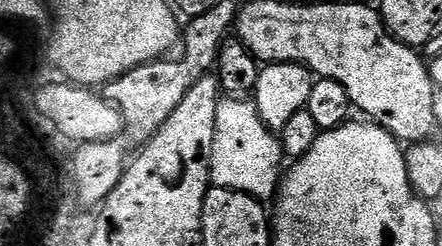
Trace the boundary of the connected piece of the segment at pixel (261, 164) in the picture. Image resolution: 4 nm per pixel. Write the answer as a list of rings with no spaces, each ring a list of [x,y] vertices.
[[[242,96],[223,97],[216,108],[216,136],[212,140],[210,157],[211,183],[244,192],[259,200],[273,199],[284,170],[282,162],[284,155],[279,135],[267,128],[264,120],[260,120],[260,112],[253,101]]]

